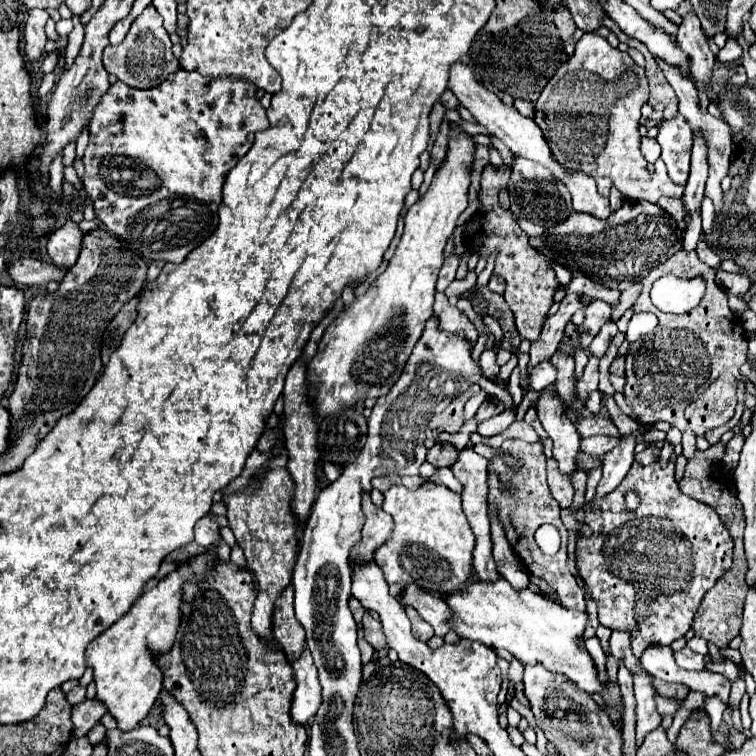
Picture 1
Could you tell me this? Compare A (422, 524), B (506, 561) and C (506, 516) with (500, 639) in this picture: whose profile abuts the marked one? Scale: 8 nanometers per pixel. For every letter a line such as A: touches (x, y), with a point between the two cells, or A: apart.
A: touches (455, 591)
B: touches (513, 587)
C: touches (567, 607)

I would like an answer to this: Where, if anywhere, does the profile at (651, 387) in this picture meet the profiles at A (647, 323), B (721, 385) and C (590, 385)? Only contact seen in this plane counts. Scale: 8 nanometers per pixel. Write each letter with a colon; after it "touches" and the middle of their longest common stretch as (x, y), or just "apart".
A: touches (653, 329)
B: touches (705, 391)
C: apart

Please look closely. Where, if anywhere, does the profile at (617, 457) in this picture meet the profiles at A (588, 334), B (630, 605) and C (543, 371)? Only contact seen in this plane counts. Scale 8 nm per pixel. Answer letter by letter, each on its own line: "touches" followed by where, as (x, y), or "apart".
A: apart
B: touches (615, 487)
C: apart

